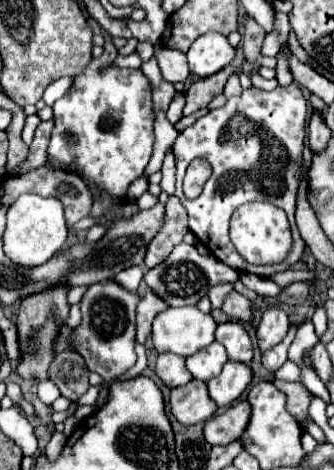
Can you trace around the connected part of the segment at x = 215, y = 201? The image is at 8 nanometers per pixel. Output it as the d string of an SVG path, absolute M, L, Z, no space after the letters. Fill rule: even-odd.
M292 83L288 87L276 87L274 91L262 91L262 89L256 89L256 87L250 87L250 89L244 89L240 97L232 97L226 101L224 107L220 109L214 109L210 111L208 115L200 117L194 125L190 125L188 129L184 129L172 151L174 151L174 159L176 159L176 197L182 201L182 205L186 207L188 211L188 217L190 217L190 231L200 239L200 243L204 243L208 247L208 251L218 257L222 263L230 265L232 269L240 271L240 273L254 273L258 277L264 277L268 279L270 275L274 273L280 273L280 271L286 271L290 269L294 263L298 263L302 259L302 253L306 249L306 243L302 241L300 233L298 233L298 227L296 227L296 219L294 219L294 211L296 211L296 201L298 201L298 189L300 189L300 177L304 173L304 161L302 161L302 149L304 149L304 121L306 121L306 115L308 115L308 109L306 109L306 99L304 99L304 93L302 89ZM234 119L244 119L246 123L252 123L254 129L246 135L236 135L232 133L230 125L236 125ZM196 157L202 157L206 159L210 165L212 165L212 177L210 181L206 181L202 193L196 197L196 199L186 199L184 193L182 193L182 181L184 181L184 173L188 169L188 165L196 159ZM250 201L268 201L280 209L286 211L288 215L288 221L290 221L290 227L292 227L292 237L294 237L294 249L292 253L288 255L288 259L284 263L278 263L278 265L270 265L270 267L262 267L262 265L250 265L246 263L234 249L234 245L230 243L228 239L228 221L232 217L232 213L242 205L242 203L250 203Z

